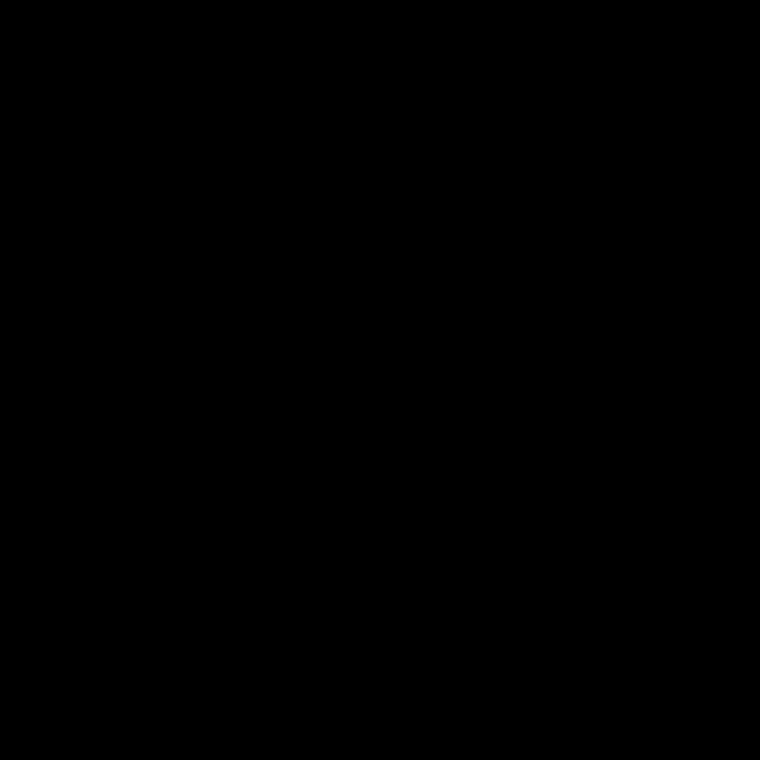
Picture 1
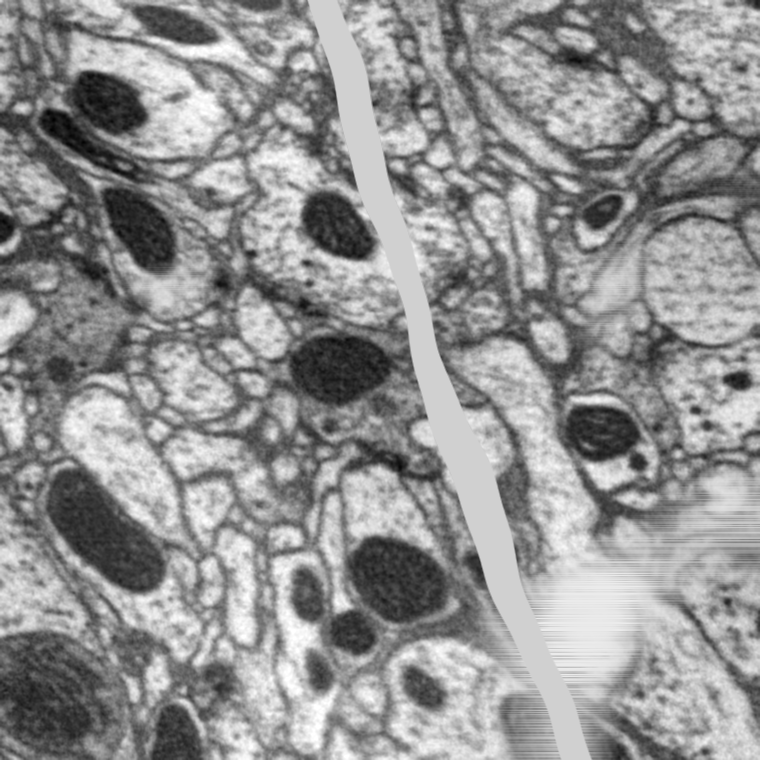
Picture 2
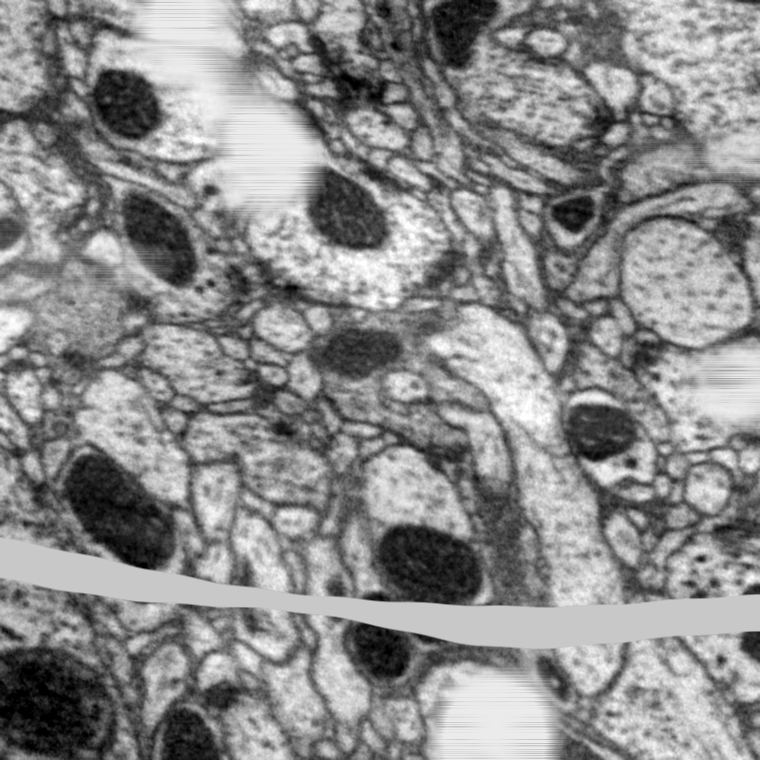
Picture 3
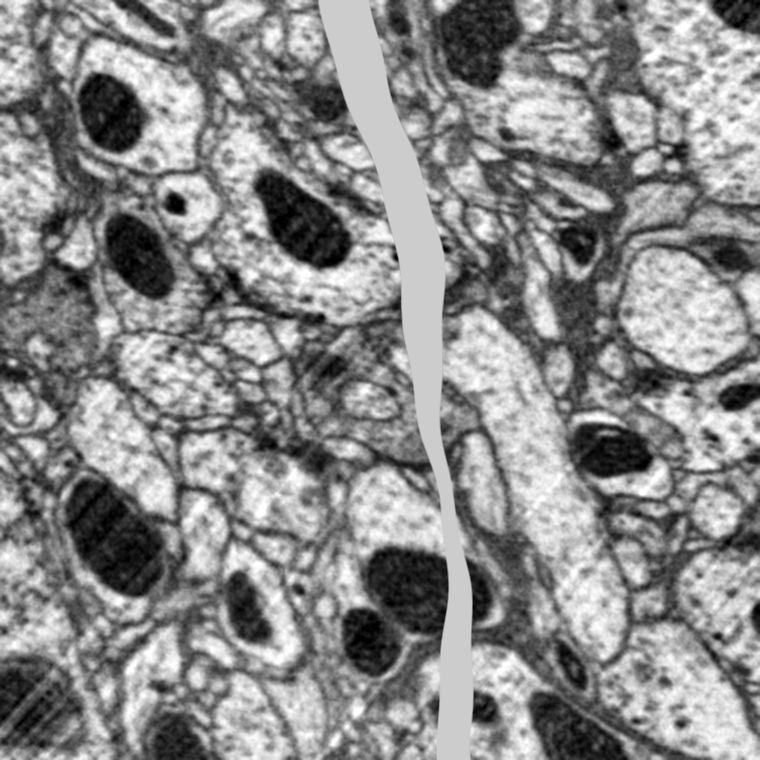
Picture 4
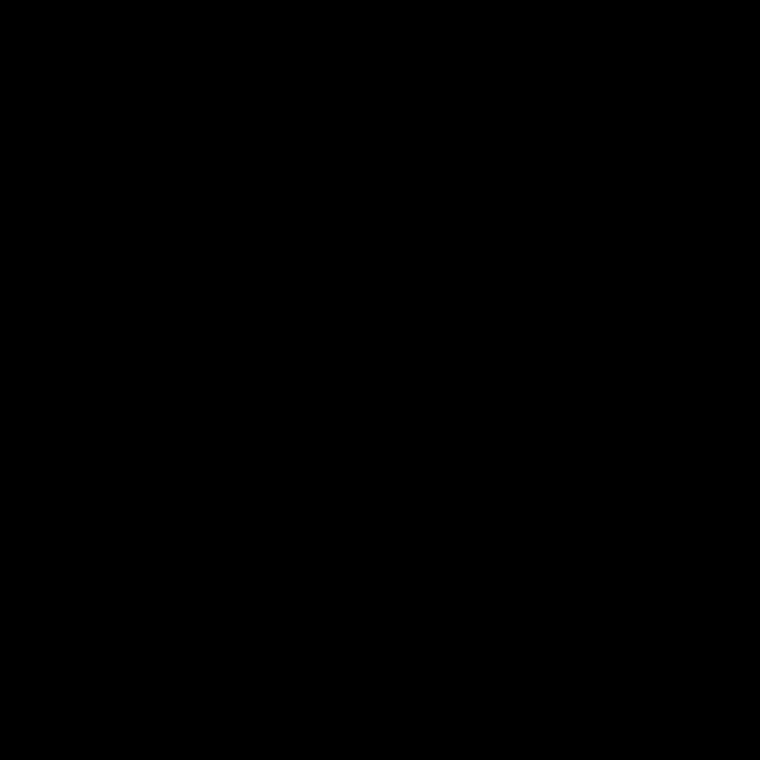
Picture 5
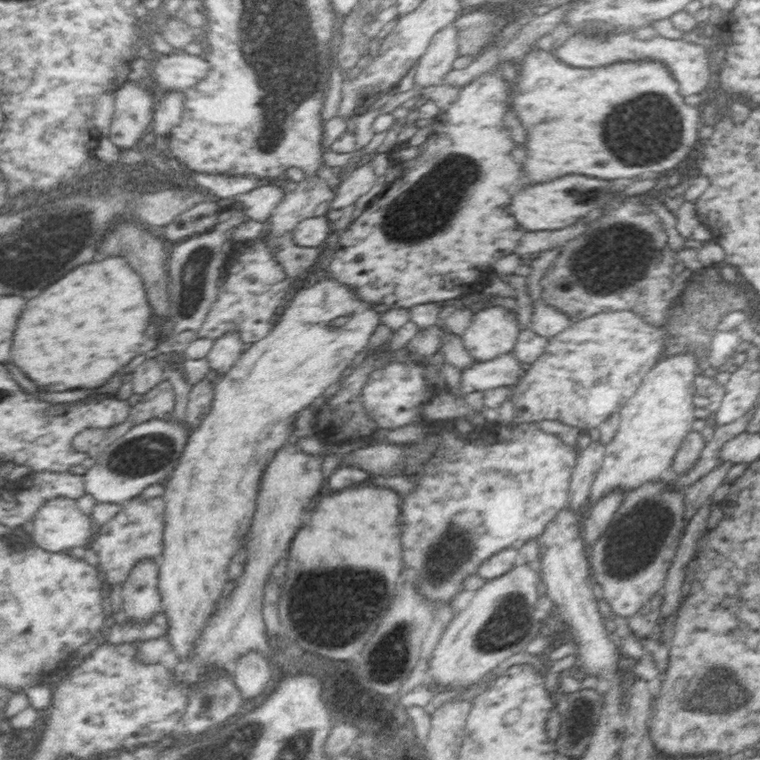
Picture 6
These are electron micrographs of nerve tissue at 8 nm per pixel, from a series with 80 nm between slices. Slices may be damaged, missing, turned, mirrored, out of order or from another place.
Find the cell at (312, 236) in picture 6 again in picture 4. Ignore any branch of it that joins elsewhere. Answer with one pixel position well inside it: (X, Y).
(487, 227)

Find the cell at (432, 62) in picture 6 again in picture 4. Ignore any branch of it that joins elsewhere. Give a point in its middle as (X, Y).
(272, 30)

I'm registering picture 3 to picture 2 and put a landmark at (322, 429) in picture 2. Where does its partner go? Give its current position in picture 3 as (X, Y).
(340, 406)

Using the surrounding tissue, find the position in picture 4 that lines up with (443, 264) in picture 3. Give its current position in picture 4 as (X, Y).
(458, 277)

